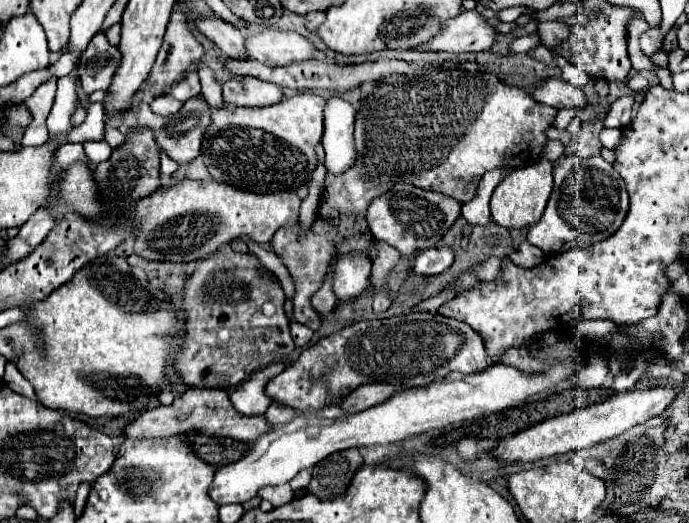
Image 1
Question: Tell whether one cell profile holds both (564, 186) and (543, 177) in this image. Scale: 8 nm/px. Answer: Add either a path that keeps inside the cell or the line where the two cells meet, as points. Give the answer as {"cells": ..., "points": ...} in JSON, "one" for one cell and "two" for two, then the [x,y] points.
{"cells":"two","points":[[528,227],[533,223],[537,223],[543,216],[553,190],[554,164]]}

